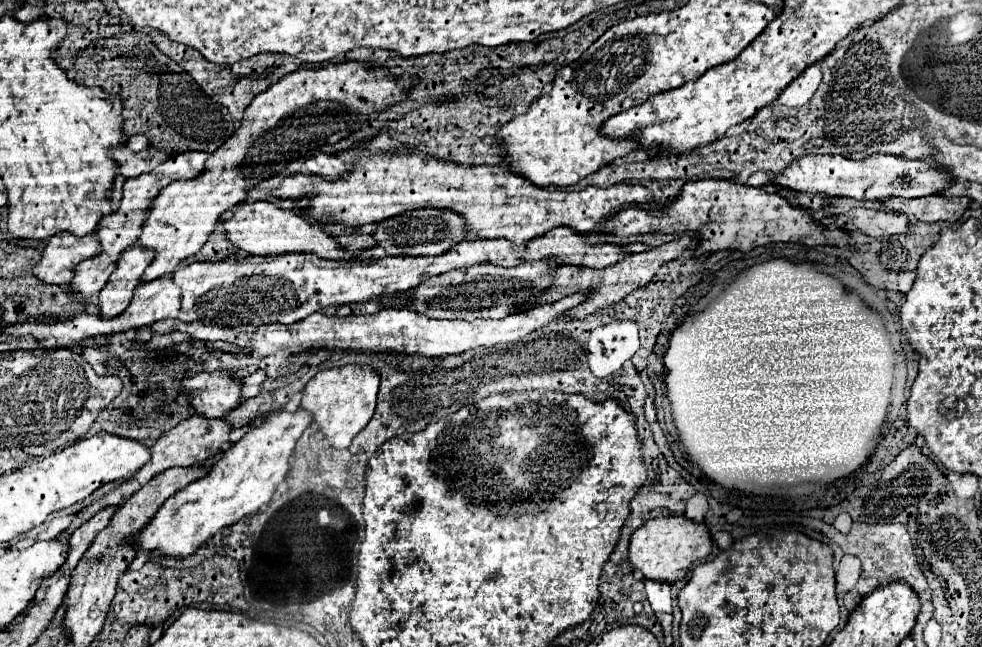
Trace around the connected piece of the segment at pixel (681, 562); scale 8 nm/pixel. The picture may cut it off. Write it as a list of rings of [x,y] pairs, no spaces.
[[[660,516],[650,518],[644,526],[630,536],[630,564],[638,568],[644,578],[658,582],[678,582],[686,578],[692,562],[704,560],[712,552],[710,530],[704,522],[692,522],[684,516]]]

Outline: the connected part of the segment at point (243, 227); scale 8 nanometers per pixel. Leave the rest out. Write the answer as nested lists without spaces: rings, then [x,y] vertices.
[[[250,202],[232,208],[232,218],[224,220],[226,238],[234,248],[244,250],[246,254],[288,254],[288,252],[312,252],[322,258],[332,260],[350,260],[350,252],[340,248],[338,240],[326,236],[320,226],[308,224],[302,216],[292,210],[282,210],[272,202]]]

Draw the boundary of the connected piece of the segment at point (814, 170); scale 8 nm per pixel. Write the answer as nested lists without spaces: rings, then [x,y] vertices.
[[[806,154],[792,160],[784,174],[768,176],[770,184],[780,188],[790,188],[804,194],[818,194],[818,196],[850,196],[856,200],[886,200],[892,196],[900,198],[920,198],[938,194],[940,190],[948,188],[948,172],[926,168],[922,160],[906,160],[900,156],[884,156],[874,154],[864,160],[850,160],[844,156],[814,156]]]

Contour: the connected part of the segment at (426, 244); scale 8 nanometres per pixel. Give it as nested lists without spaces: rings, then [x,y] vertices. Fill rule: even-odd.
[[[422,208],[380,222],[374,238],[390,256],[438,256],[450,250],[454,244],[462,240],[474,240],[476,236],[464,230],[464,220],[460,220],[456,212]]]

